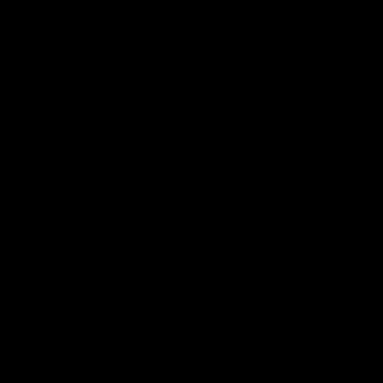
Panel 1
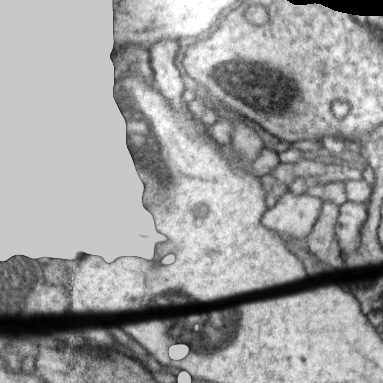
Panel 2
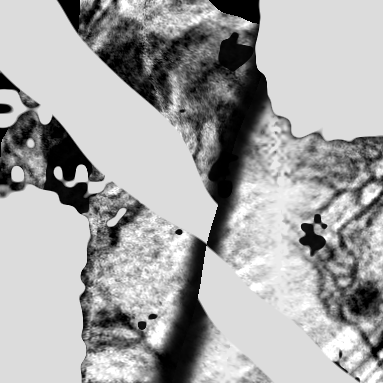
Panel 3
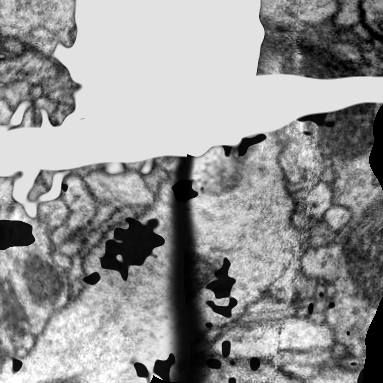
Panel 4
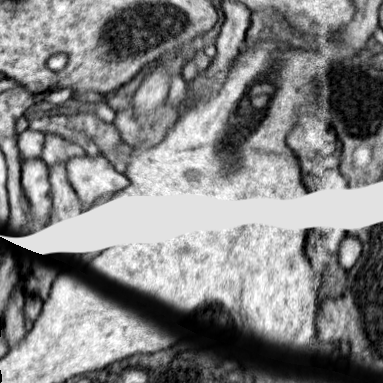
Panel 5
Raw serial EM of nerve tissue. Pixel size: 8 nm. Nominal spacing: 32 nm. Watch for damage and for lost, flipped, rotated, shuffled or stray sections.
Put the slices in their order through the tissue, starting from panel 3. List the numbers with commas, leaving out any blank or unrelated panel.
3, 4, 5, 2

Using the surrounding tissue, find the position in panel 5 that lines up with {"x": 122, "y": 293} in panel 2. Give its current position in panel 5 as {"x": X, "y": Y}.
{"x": 262, "y": 309}

